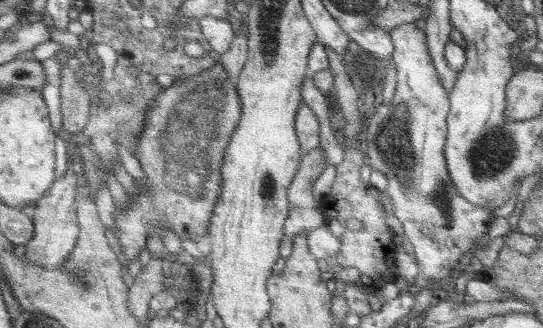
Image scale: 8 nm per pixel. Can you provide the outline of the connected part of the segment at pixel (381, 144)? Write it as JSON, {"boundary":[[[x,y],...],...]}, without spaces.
{"boundary":[[[411,23],[395,27],[390,32],[395,52],[391,59],[397,65],[396,89],[389,105],[382,105],[369,119],[369,125],[363,134],[362,142],[369,156],[369,165],[387,178],[386,193],[389,195],[390,207],[395,217],[403,224],[403,233],[411,255],[416,259],[420,273],[433,281],[436,293],[442,295],[443,277],[451,275],[457,259],[471,249],[471,245],[485,233],[489,213],[495,207],[479,207],[469,203],[453,185],[448,172],[448,162],[444,154],[447,143],[448,116],[451,112],[451,98],[444,89],[428,50],[427,30],[425,23]]]}

